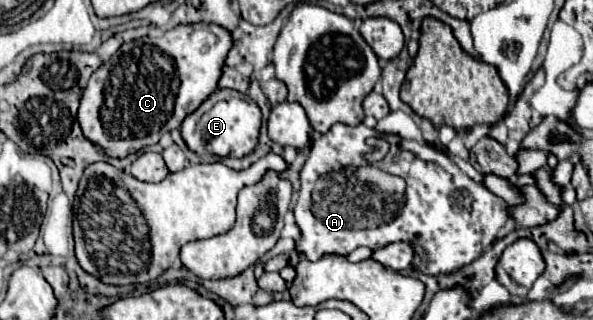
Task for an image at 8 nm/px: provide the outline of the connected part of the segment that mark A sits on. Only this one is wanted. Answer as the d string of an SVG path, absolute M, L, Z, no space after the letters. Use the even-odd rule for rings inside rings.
M363 122L357 126L347 126L347 124L335 124L329 132L319 134L313 144L311 144L311 154L307 158L307 162L301 168L301 186L299 186L299 200L293 208L297 226L301 230L301 238L297 242L297 252L315 262L321 260L327 254L337 254L337 256L347 256L349 252L353 252L359 246L367 246L371 250L379 250L391 242L407 242L413 248L413 266L427 274L425 262L443 262L449 272L463 268L467 264L471 264L475 258L479 258L485 248L489 248L495 242L495 236L499 232L499 228L507 222L507 204L495 196L489 194L489 190L471 180L467 174L459 172L453 174L445 168L441 168L435 162L427 162L421 160L415 152L407 150L401 146L403 140L399 136L385 136L381 132L377 132L375 128L367 128ZM371 136L383 136L387 140L395 140L397 142L397 152L389 152L383 160L377 162L377 166L389 174L395 174L399 178L405 178L405 206L393 214L393 216L385 216L383 218L367 218L367 214L355 214L355 196L347 196L347 192L351 192L351 184L347 182L347 166L367 166L369 162L363 158L363 152L375 152L377 148L367 144L367 138Z

